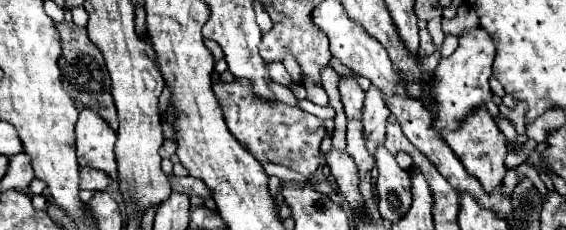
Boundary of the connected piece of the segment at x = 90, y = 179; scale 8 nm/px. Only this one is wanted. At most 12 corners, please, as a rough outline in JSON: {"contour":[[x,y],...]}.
{"contour":[[81,168],[81,190],[105,190],[109,180],[101,170]]}

